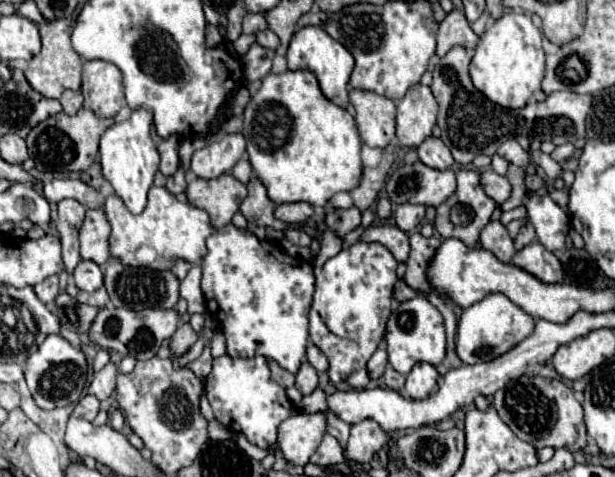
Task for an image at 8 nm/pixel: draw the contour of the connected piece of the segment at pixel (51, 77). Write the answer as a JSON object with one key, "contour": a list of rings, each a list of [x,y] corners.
{"contour":[[[61,18],[61,22],[47,22],[39,28],[43,50],[39,56],[29,60],[29,66],[25,70],[25,76],[29,84],[43,96],[47,98],[59,98],[63,90],[79,90],[81,88],[81,56],[73,50],[71,46],[71,32],[73,32],[75,20],[71,18]]]}

